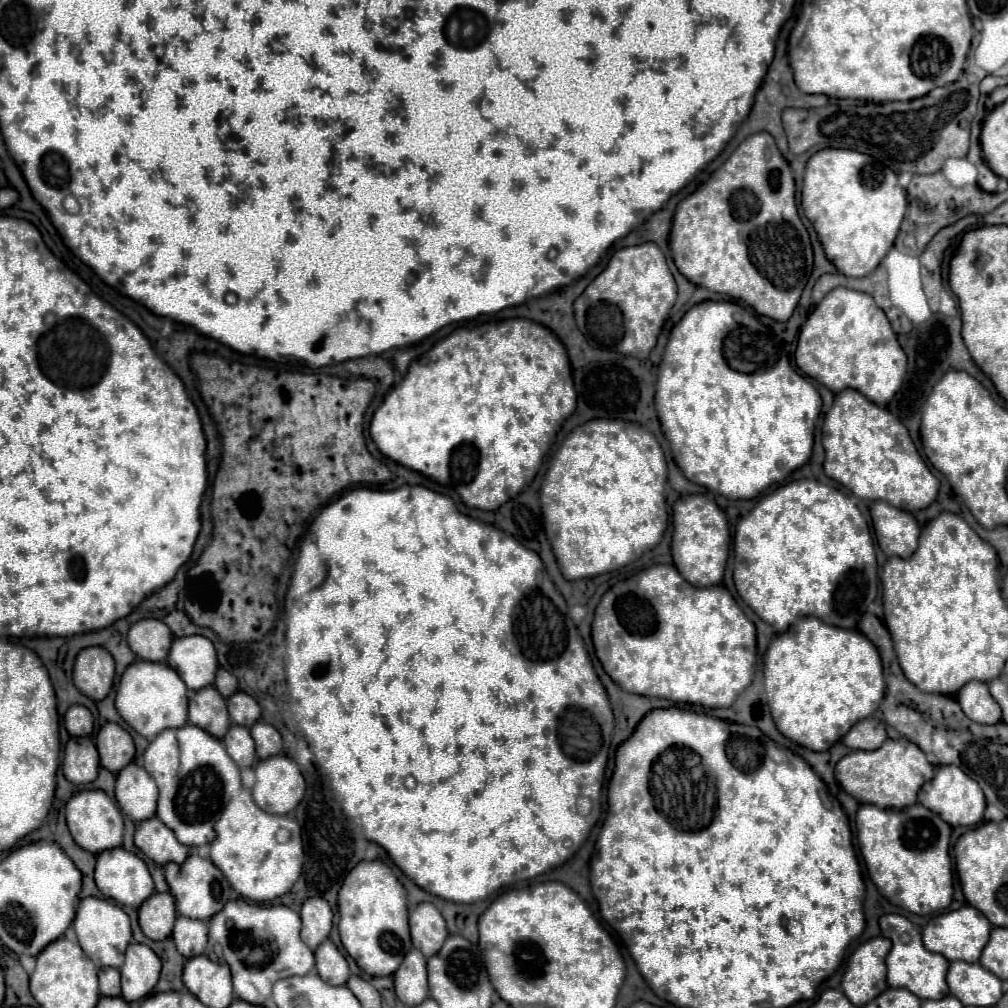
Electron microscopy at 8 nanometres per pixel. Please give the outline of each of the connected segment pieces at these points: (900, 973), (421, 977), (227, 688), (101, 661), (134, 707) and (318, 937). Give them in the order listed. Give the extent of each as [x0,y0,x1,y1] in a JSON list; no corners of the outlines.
[[879,915,949,999],[395,949,429,1007],[213,669,237,699],[73,647,115,701],[115,659,187,739],[301,897,333,949]]

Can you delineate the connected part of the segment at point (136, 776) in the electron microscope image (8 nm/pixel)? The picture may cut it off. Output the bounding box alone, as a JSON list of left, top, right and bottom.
[115,763,157,823]

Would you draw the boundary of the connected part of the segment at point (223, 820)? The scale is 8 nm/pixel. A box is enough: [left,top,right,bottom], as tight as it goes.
[209,789,304,903]

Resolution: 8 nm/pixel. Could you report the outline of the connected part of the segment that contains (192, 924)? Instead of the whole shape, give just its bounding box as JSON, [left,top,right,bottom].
[173,915,207,959]

